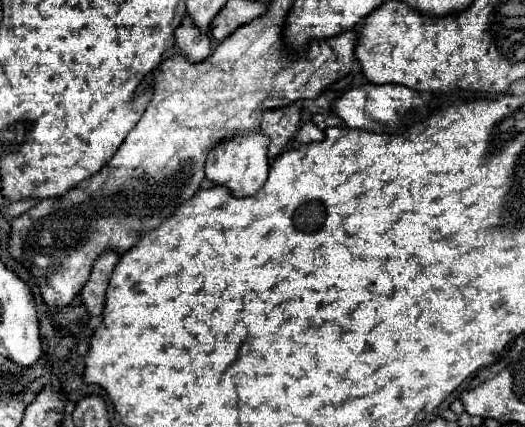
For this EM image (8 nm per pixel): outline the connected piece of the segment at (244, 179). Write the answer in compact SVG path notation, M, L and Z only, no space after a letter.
M259 130L225 138L209 150L207 162L205 162L205 176L215 184L227 186L229 190L233 190L235 196L251 196L267 180L267 172L269 172L267 146L269 146L269 140Z

